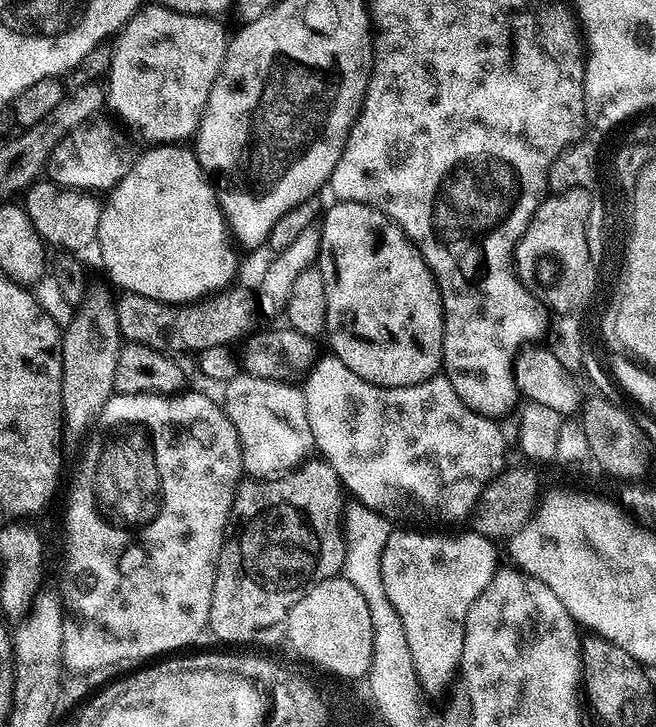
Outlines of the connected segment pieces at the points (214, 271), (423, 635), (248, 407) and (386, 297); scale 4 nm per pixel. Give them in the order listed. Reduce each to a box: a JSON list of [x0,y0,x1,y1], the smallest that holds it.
[[95,143,236,304],[382,528,498,695],[222,374,313,478],[318,200,444,388]]

